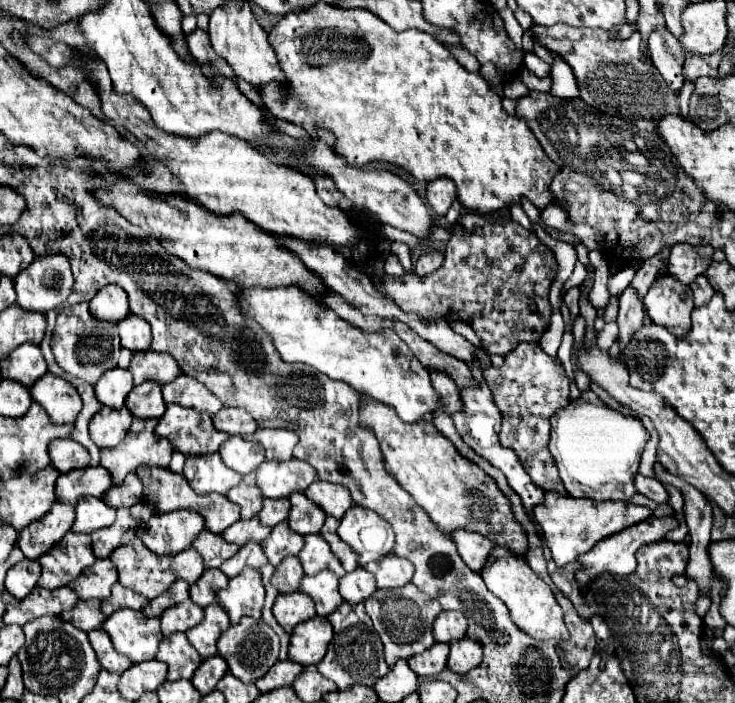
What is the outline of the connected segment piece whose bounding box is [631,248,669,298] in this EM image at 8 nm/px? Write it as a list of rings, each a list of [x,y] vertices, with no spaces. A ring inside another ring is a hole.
[[[669,248],[661,250],[661,254],[655,254],[653,258],[645,260],[645,262],[641,264],[641,268],[635,272],[635,278],[633,278],[631,286],[633,286],[633,288],[637,288],[637,292],[639,292],[639,296],[641,296],[641,298],[647,294],[647,290],[649,290],[651,282],[653,282],[653,280],[655,280],[655,276],[659,274],[659,270],[665,266],[667,256],[669,256]]]

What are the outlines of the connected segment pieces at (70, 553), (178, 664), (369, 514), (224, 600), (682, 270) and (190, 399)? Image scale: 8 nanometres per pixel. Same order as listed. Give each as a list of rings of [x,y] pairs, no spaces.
[[[69,532],[51,552],[39,558],[41,564],[41,588],[61,588],[75,580],[85,568],[95,562],[91,550],[91,536]]]
[[[183,632],[171,634],[171,636],[161,640],[157,660],[165,662],[169,666],[169,674],[167,674],[169,682],[175,682],[175,680],[181,680],[181,678],[191,680],[193,672],[201,664],[201,656],[189,644],[189,640]]]
[[[361,506],[347,510],[347,514],[341,518],[337,534],[359,554],[361,566],[391,554],[395,544],[393,528],[389,522],[381,520],[377,512]]]
[[[245,568],[237,578],[229,580],[227,588],[217,592],[217,604],[229,614],[231,624],[237,624],[243,616],[259,620],[263,600],[265,588],[261,574],[255,568]]]
[[[675,244],[671,248],[667,270],[677,280],[691,284],[697,274],[703,274],[709,268],[713,256],[711,246],[691,246],[691,244]]]
[[[181,374],[175,382],[163,386],[163,398],[167,404],[175,404],[177,400],[179,406],[189,406],[193,410],[205,410],[207,414],[217,414],[223,408],[221,400],[215,394],[211,394],[201,382],[185,374]]]

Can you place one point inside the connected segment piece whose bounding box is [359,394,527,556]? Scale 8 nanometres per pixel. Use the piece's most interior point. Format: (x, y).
(455, 493)

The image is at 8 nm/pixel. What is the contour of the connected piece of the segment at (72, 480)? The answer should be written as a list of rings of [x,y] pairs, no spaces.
[[[87,466],[83,470],[71,470],[57,480],[57,500],[75,506],[81,496],[101,498],[105,490],[113,486],[109,470],[103,466]]]

